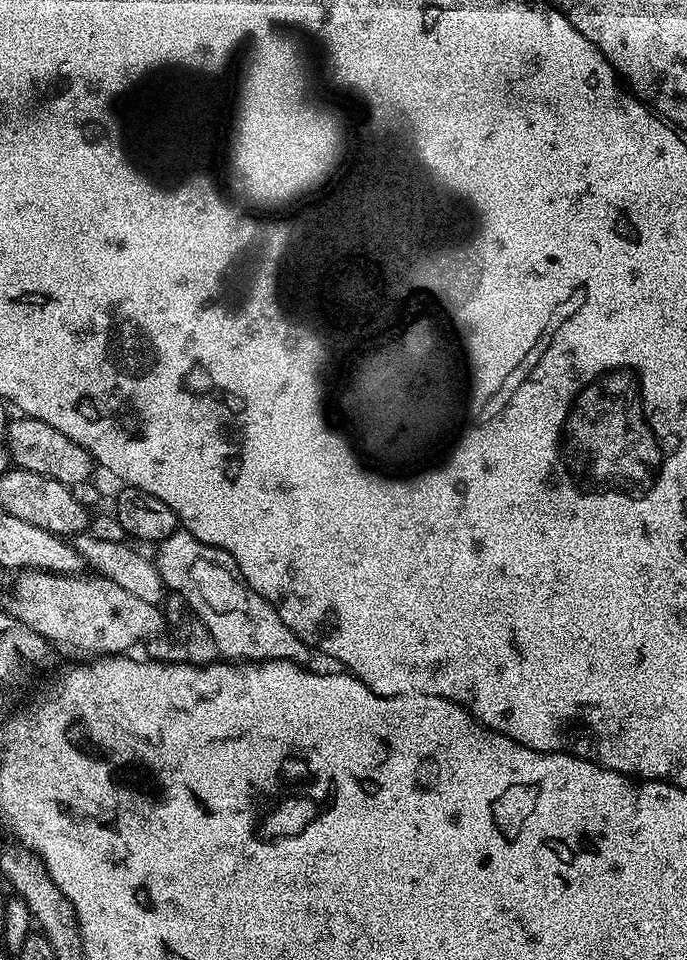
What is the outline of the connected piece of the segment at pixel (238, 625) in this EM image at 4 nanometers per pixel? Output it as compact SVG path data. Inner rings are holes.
M178 530L160 541L154 563L165 585L182 596L196 617L214 634L220 656L236 662L292 660L304 664L310 655L308 645L296 637L294 630L278 618L276 608L262 598L240 576L238 566L226 550L198 542L194 534Z

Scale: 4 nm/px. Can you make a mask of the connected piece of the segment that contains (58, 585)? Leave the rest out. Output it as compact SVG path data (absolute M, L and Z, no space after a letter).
M21 571L12 584L12 615L53 645L65 644L96 656L131 653L135 644L165 631L164 614L157 605L134 598L102 576L84 575Z

